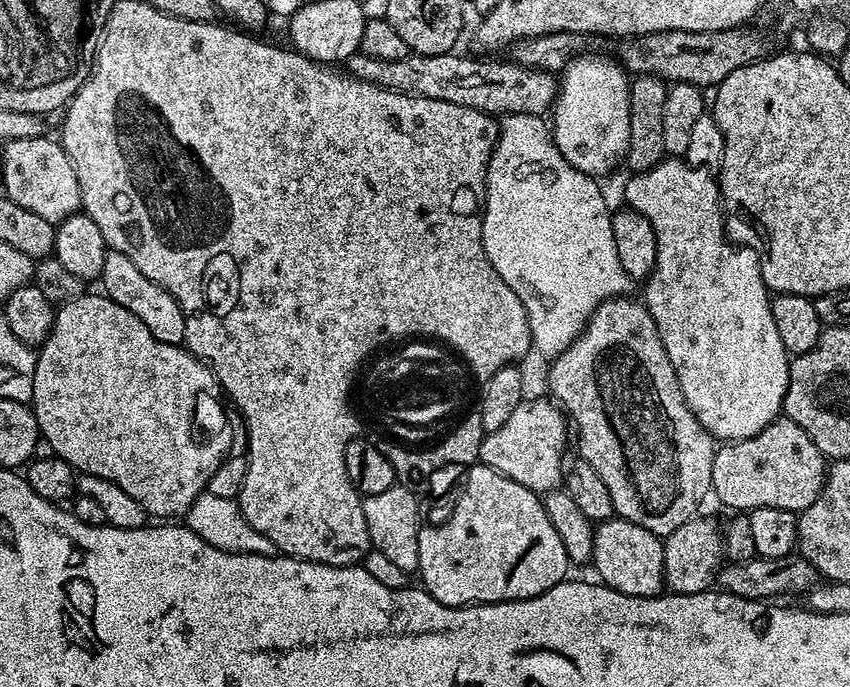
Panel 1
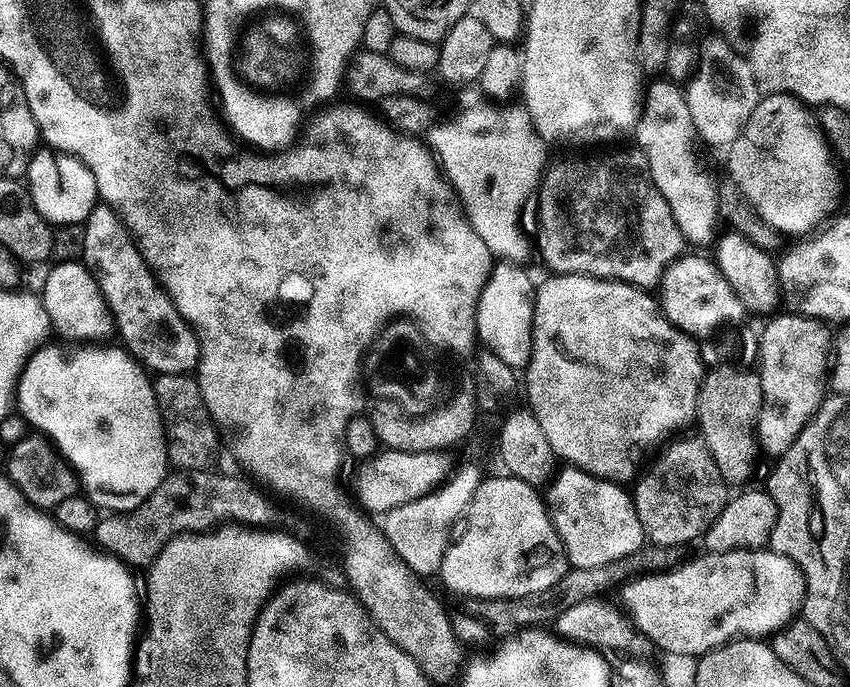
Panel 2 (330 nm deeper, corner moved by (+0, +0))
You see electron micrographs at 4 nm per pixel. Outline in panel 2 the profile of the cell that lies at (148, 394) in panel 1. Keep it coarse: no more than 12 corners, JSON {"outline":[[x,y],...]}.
{"outline":[[56,262],[42,299],[51,331],[80,346],[114,325],[80,262]]}

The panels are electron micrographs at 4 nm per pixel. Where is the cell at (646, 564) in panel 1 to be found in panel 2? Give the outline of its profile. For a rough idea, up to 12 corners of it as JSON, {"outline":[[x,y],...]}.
{"outline":[[564,466],[546,507],[571,567],[645,547],[629,489]]}

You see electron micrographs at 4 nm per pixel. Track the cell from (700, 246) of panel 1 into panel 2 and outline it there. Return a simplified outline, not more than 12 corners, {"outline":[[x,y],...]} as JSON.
{"outline":[[647,85],[637,140],[685,241],[711,245],[718,184],[684,92]]}

